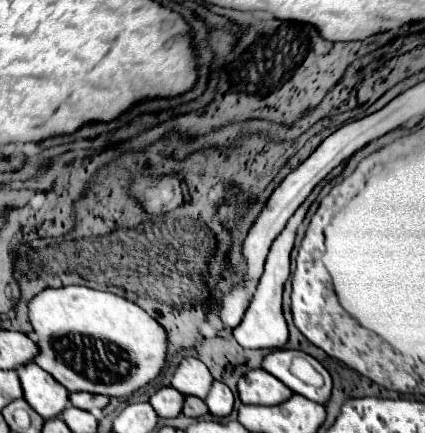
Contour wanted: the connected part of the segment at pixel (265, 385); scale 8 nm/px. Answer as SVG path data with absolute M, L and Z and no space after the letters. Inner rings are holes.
M253 369L239 379L239 397L245 405L277 405L287 401L293 393L277 377L263 369Z

